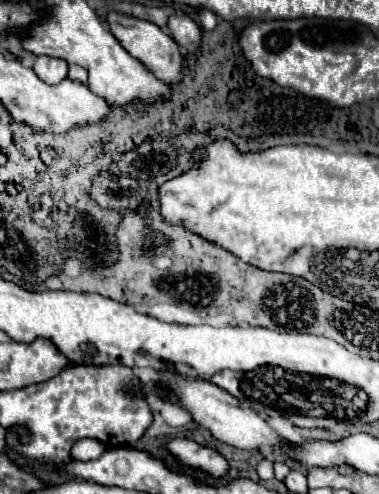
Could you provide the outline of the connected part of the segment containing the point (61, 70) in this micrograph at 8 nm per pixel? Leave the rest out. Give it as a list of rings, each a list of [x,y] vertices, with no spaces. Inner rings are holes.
[[[37,56],[33,64],[35,74],[47,82],[47,84],[57,84],[67,76],[67,62],[59,58],[49,58],[49,56]]]

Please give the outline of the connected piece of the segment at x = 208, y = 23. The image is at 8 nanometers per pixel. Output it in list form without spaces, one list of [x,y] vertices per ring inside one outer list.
[[[201,8],[199,10],[199,20],[201,20],[201,28],[203,30],[213,30],[215,24],[217,24],[217,14],[207,10],[207,8]]]

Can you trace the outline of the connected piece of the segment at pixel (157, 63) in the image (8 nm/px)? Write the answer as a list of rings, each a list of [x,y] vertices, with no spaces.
[[[111,12],[107,14],[107,24],[111,28],[111,34],[119,40],[119,44],[135,58],[139,58],[149,70],[153,70],[153,74],[157,78],[161,78],[167,84],[179,84],[183,80],[183,54],[177,46],[177,42],[163,32],[159,26],[145,22],[145,20],[137,20],[119,12]]]

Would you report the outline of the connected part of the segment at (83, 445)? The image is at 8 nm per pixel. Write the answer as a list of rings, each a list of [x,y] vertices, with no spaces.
[[[83,438],[81,442],[75,442],[73,444],[71,460],[81,460],[81,462],[97,460],[103,452],[105,452],[105,446],[101,446],[101,442],[91,440],[91,438]]]

